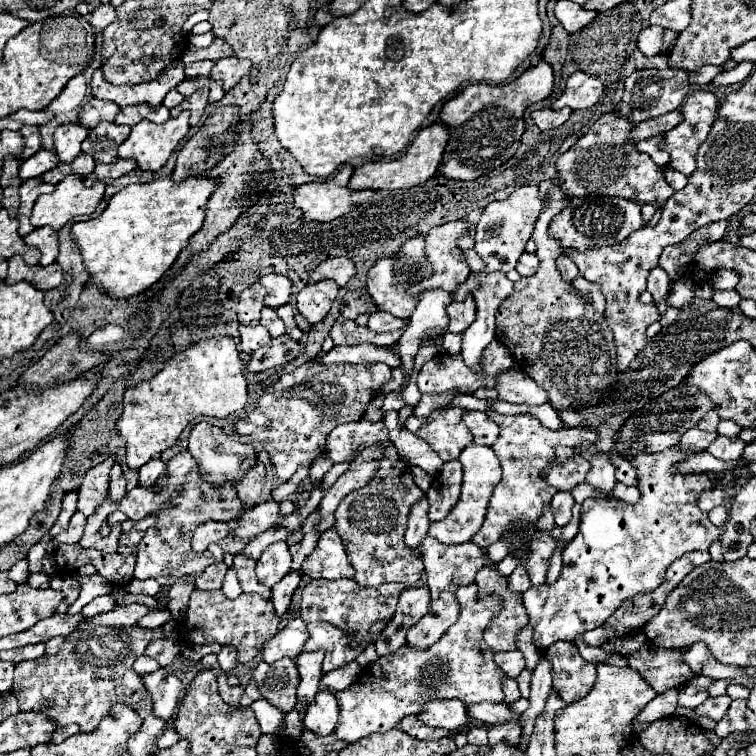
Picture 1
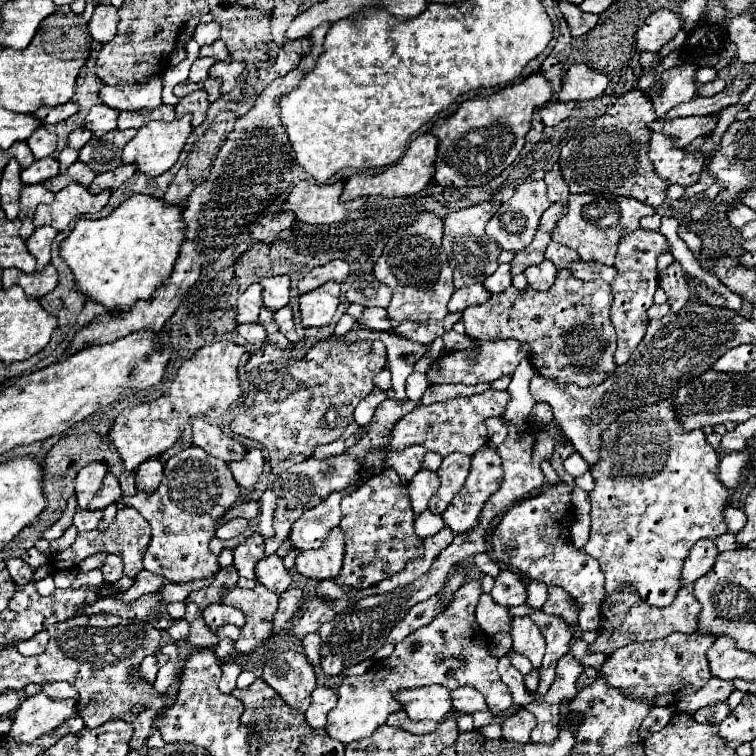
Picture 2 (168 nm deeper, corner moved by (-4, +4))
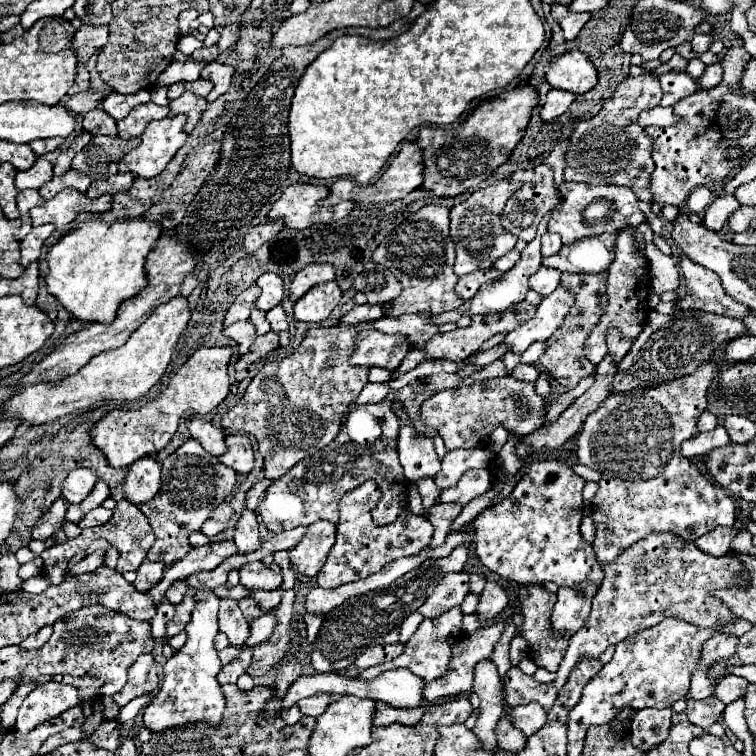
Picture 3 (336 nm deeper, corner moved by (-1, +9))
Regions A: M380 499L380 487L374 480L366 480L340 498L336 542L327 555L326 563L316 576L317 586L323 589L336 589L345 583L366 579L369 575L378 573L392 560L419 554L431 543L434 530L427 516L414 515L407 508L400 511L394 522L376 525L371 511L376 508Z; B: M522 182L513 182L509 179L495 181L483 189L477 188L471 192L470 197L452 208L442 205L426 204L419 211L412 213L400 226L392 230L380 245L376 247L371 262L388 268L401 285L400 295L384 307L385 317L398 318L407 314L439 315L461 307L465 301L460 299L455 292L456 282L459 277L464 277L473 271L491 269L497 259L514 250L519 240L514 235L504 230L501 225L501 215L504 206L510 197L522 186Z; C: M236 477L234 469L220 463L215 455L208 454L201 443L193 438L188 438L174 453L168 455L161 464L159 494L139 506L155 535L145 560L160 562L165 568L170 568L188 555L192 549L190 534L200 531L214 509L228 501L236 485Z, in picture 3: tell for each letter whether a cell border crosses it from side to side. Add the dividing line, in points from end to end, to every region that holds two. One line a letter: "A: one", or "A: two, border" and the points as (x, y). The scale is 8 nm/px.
A: one
B: two, border (449, 208), (448, 234), (454, 244), (455, 252), (452, 270), (458, 277)
C: one

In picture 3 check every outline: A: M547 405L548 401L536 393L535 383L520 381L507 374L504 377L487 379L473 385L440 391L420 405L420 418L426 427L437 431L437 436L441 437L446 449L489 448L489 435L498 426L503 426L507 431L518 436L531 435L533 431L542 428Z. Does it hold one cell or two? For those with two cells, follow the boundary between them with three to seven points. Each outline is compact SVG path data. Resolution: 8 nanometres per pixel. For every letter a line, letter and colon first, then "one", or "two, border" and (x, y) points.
A: one

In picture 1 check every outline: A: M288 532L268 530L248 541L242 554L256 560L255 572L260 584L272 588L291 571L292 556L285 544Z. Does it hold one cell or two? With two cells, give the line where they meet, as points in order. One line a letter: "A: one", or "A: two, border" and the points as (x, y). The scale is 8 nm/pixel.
A: two, border (284, 541), (275, 540), (260, 554), (256, 561)

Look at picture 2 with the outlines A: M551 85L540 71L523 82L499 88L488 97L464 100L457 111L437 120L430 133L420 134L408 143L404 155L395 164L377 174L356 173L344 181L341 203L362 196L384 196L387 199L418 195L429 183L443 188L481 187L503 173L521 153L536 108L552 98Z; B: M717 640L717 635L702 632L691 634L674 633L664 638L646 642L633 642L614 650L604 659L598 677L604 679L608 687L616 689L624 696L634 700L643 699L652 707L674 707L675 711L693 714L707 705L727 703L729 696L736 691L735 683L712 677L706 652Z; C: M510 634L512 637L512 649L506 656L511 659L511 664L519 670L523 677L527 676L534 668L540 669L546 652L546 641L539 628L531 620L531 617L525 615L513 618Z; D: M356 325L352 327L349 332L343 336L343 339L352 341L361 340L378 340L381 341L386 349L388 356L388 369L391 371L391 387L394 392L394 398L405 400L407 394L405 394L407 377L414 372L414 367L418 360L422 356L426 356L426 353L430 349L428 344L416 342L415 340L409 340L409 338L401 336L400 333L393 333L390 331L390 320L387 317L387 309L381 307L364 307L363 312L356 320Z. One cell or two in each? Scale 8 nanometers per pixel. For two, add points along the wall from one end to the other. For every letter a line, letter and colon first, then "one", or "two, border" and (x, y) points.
A: two, border (429, 133), (435, 138), (437, 143), (432, 182)
B: two, border (712, 677), (699, 689), (685, 695), (673, 706)
C: two, border (511, 649), (524, 655), (531, 662), (533, 669)
D: two, border (356, 325), (373, 329), (389, 331)

